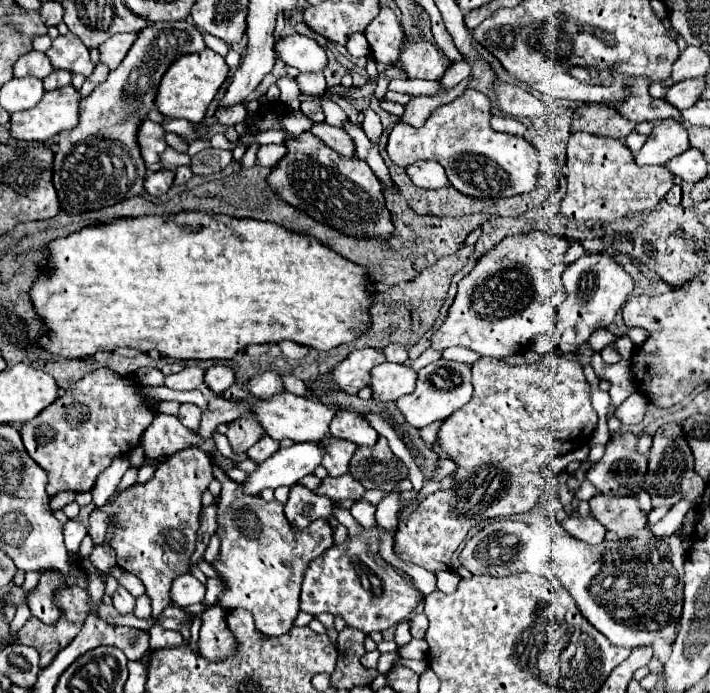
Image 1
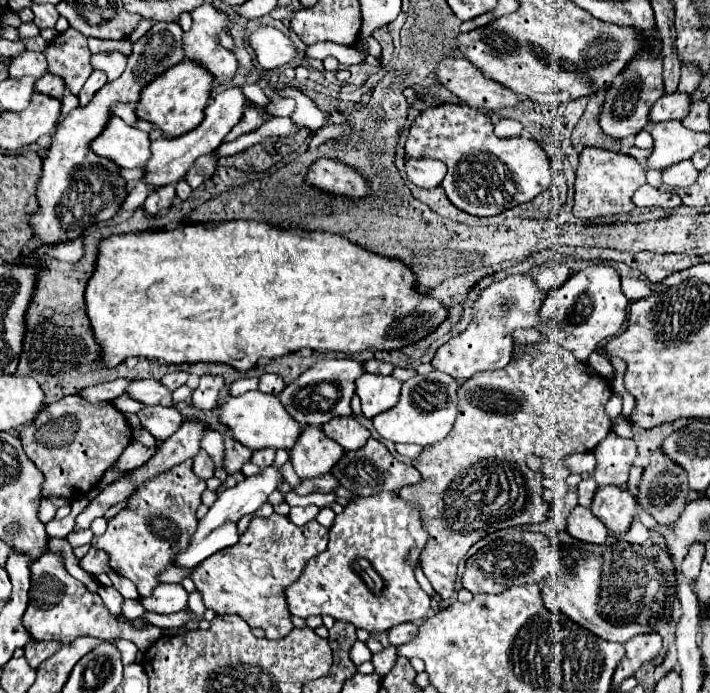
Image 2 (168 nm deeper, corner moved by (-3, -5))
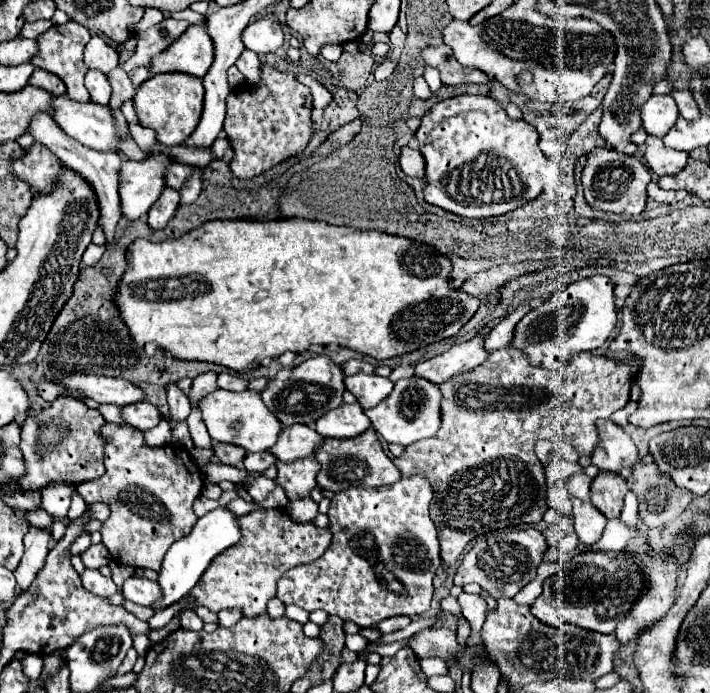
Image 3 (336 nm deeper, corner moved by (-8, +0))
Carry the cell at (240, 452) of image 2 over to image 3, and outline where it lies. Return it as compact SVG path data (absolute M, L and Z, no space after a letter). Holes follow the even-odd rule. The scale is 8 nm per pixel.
M216 442L214 444L214 454L216 458L222 462L222 464L228 464L228 466L240 466L244 456L246 456L246 450L244 448L238 448L234 444L222 444L222 442Z

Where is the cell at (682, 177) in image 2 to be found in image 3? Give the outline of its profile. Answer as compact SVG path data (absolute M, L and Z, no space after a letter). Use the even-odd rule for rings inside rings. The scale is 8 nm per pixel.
M650 136L646 140L646 152L644 160L652 172L658 176L676 176L682 172L688 164L688 152L678 152L678 150L668 150L662 140L654 140Z

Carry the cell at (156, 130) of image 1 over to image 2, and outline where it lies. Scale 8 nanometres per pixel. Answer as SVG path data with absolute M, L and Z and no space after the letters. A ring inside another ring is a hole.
M115 115L109 117L109 125L105 125L103 133L99 133L93 143L89 143L93 153L99 153L99 157L109 157L109 161L115 161L117 167L139 169L151 157L149 145L151 141L145 131L127 125Z

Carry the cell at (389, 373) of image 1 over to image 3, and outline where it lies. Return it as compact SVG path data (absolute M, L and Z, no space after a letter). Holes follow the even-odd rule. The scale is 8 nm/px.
M354 374L346 378L346 388L358 398L362 408L374 408L390 394L390 390L394 388L394 382L376 374L374 376Z

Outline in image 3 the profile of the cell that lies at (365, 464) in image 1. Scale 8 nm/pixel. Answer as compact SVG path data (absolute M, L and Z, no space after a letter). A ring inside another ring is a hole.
M368 430L368 432L364 432L356 438L348 438L348 440L326 438L322 448L318 448L318 452L316 452L316 460L322 466L322 470L318 474L318 486L324 490L332 490L332 492L342 492L342 490L348 490L350 486L380 488L380 486L394 484L402 478L400 470L394 468L392 458L388 458L386 452L382 450L380 440L374 430Z

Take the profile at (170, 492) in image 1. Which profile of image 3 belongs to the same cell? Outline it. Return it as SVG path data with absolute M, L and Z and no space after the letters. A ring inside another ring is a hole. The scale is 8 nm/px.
M106 424L106 428L102 428L102 436L106 436L106 460L104 460L106 474L98 480L78 484L76 490L86 504L106 502L112 508L110 518L102 526L102 544L110 550L110 556L116 562L134 568L150 568L158 572L170 544L186 536L186 532L190 532L190 528L198 520L198 516L192 510L192 504L202 494L204 488L200 468L192 462L188 452L182 452L180 446L164 446L164 448L146 446L142 432L134 428Z

